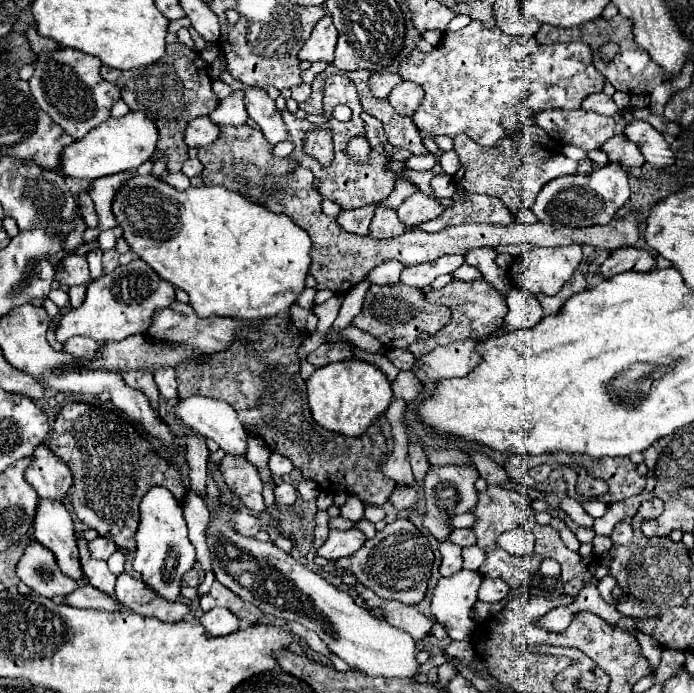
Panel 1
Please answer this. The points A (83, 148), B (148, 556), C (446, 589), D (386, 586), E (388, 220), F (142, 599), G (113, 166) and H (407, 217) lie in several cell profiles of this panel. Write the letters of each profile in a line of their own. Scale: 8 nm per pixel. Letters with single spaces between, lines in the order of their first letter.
A G
B
C
D
E
F
H

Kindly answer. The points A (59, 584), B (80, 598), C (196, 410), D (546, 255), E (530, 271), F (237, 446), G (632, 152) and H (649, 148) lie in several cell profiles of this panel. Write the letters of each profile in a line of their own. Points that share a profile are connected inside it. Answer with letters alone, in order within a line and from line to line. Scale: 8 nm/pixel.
A
B
C F
D E
G
H

